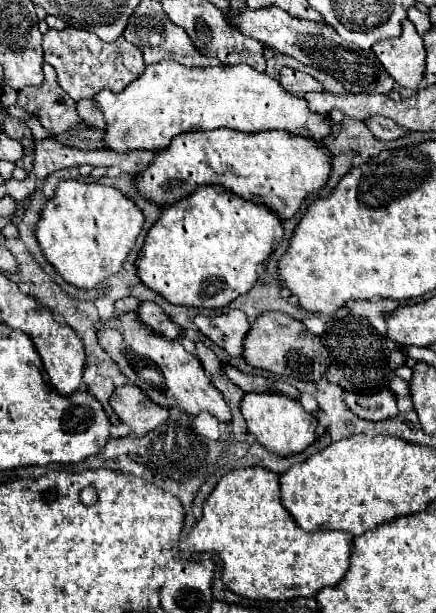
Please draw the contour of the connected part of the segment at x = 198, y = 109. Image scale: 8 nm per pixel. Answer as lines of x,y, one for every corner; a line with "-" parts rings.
160,61
154,65
146,65
144,75
140,75
136,81
132,81
124,91
110,93
108,89
100,91
94,99
98,107
104,113
106,119
106,147
114,151
134,151
134,149
146,149
146,151
158,151
170,145
170,139
180,133
198,131
198,129
236,129
244,133
256,133
256,131
272,131
272,129
286,129
294,135
306,137
316,141
318,145
324,145
324,139
332,135
332,119
328,115
318,115
308,109
308,103
300,97
294,97
292,93
284,91
280,83
266,73
254,71
250,65
228,65
228,67
184,67
176,61

